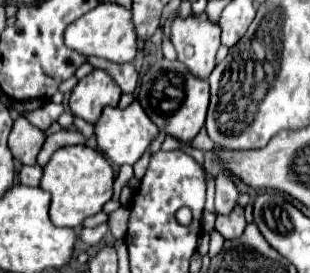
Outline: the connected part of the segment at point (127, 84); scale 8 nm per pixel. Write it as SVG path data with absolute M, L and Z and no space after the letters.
M88 57L86 63L90 63L92 67L100 67L104 69L106 73L112 75L112 79L118 83L118 87L122 89L122 93L128 93L132 95L136 91L136 83L138 83L138 73L134 69L132 63L126 63L126 65L114 65L110 61L102 61L98 57Z

